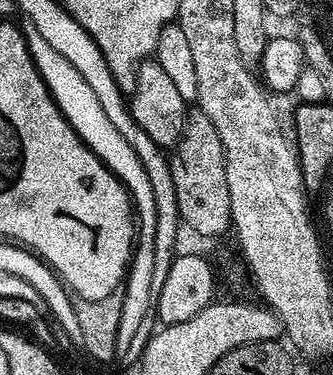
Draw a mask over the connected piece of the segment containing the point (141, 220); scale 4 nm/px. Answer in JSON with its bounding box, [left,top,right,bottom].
[20,19,156,352]

